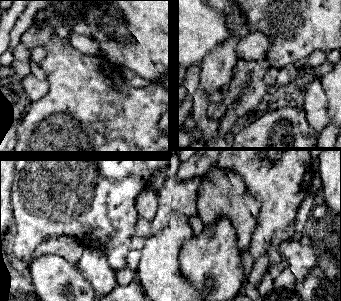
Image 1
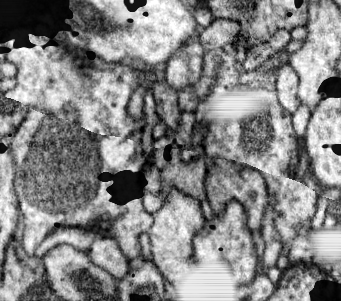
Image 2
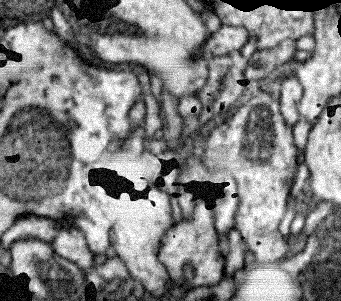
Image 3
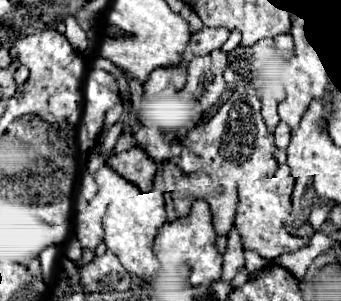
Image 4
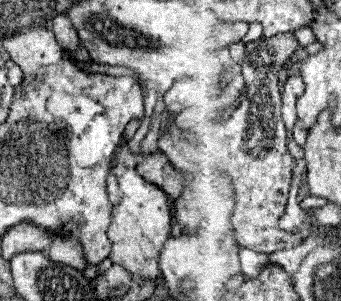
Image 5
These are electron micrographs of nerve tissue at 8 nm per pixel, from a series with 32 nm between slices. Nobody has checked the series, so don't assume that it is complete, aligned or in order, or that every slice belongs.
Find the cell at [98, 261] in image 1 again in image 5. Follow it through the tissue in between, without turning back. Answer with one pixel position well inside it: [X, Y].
[67, 251]

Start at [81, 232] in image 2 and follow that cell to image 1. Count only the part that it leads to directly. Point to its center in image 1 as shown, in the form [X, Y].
[65, 247]

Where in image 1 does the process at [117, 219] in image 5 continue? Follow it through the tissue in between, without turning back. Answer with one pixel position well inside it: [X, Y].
[161, 260]

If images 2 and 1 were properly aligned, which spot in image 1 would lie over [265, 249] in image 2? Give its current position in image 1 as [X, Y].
[250, 272]

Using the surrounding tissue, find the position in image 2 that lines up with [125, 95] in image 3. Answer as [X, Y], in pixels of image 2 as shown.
[122, 94]

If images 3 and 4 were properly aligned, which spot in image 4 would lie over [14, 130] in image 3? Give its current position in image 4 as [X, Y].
[12, 134]

